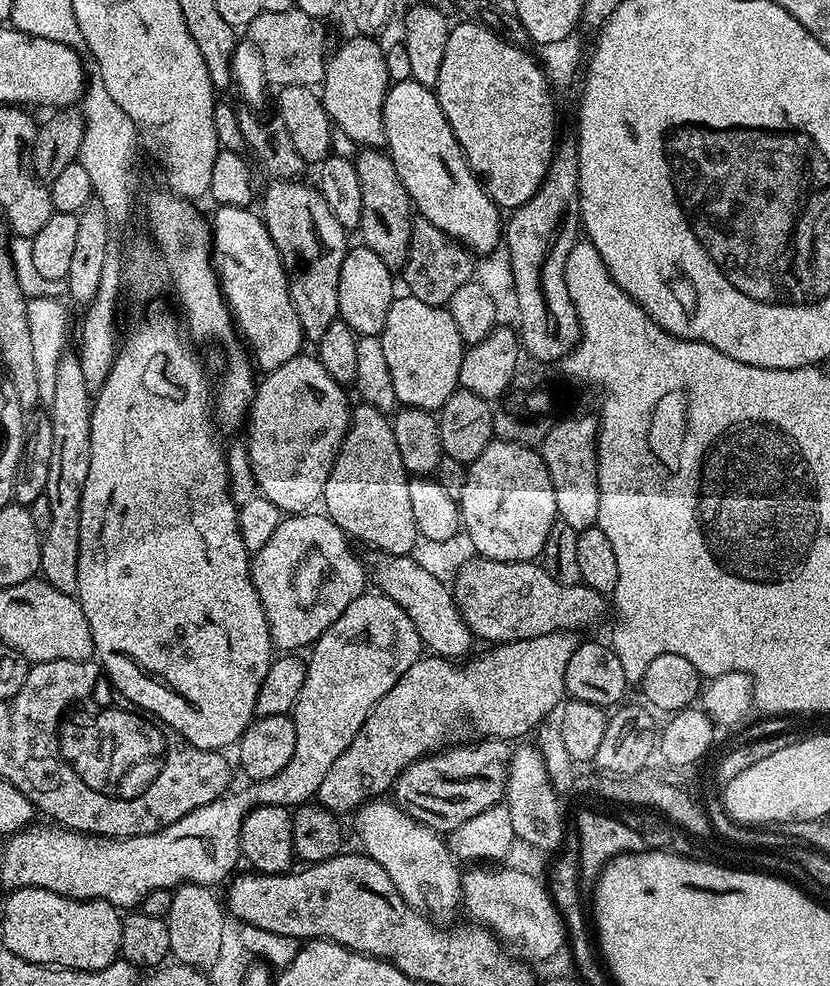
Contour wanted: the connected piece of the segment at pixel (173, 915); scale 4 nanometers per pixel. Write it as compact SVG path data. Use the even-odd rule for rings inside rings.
M182 884L172 892L166 917L170 930L170 956L173 961L201 970L211 970L221 953L222 926L226 910L222 900L207 884Z

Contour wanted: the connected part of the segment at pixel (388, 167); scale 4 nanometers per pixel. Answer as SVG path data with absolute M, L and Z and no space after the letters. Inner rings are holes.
M361 147L357 151L356 169L358 183L362 189L362 222L358 229L363 247L374 250L382 262L394 274L404 267L410 252L410 234L414 219L414 205L408 196L406 186L402 186L402 178L398 178L398 170L394 170L394 162L387 151L378 148Z

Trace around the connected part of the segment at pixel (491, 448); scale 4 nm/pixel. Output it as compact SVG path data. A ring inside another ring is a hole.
M493 439L482 454L467 465L466 486L459 498L460 519L468 540L486 560L523 560L532 562L543 553L546 534L558 519L554 502L554 486L544 460L535 447L515 444L512 441Z

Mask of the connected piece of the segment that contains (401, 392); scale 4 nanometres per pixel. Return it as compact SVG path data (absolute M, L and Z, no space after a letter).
M407 294L401 296L401 300L400 297L393 299L386 314L386 326L379 334L390 369L390 379L394 381L394 394L403 407L439 410L458 389L466 347L464 339L458 334L458 326L454 326L454 318L450 318L447 307L430 306Z

